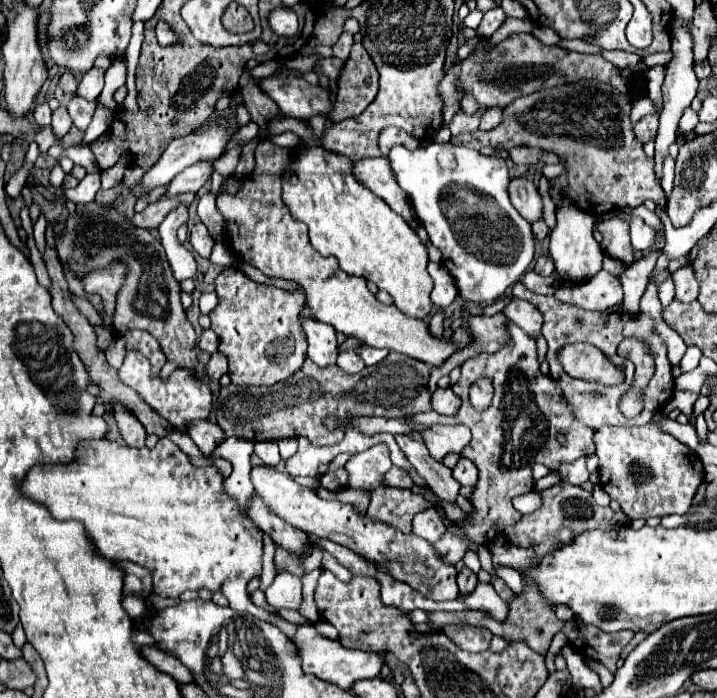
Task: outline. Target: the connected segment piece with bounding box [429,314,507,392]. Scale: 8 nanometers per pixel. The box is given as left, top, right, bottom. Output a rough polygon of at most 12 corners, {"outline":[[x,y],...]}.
{"outline":[[505,314],[469,316],[471,344],[443,366],[431,366],[437,380],[480,353],[493,354],[507,340]]}

